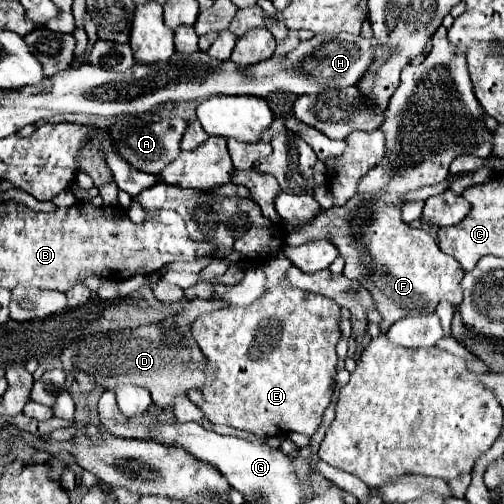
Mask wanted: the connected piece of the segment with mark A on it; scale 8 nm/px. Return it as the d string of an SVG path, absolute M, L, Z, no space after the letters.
M166 117L166 119L156 121L156 123L146 123L142 119L134 119L132 125L124 125L124 123L116 121L108 129L108 137L112 141L112 149L122 159L126 159L134 169L146 171L146 173L158 173L166 163L170 163L172 159L178 157L180 139L184 135L186 125L188 123L184 119L180 119L180 117Z

